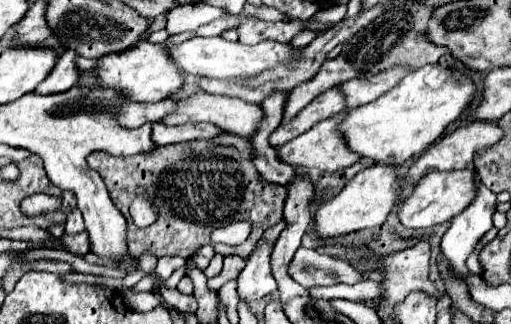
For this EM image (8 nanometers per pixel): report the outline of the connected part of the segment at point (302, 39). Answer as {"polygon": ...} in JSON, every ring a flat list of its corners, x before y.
{"polygon":[[305,30,302,33,299,33,294,38,291,38,291,42,289,42,289,46,291,48,303,48,303,46,307,46,311,40,315,39,319,34,322,34,326,30,321,32,313,32,310,30]]}

